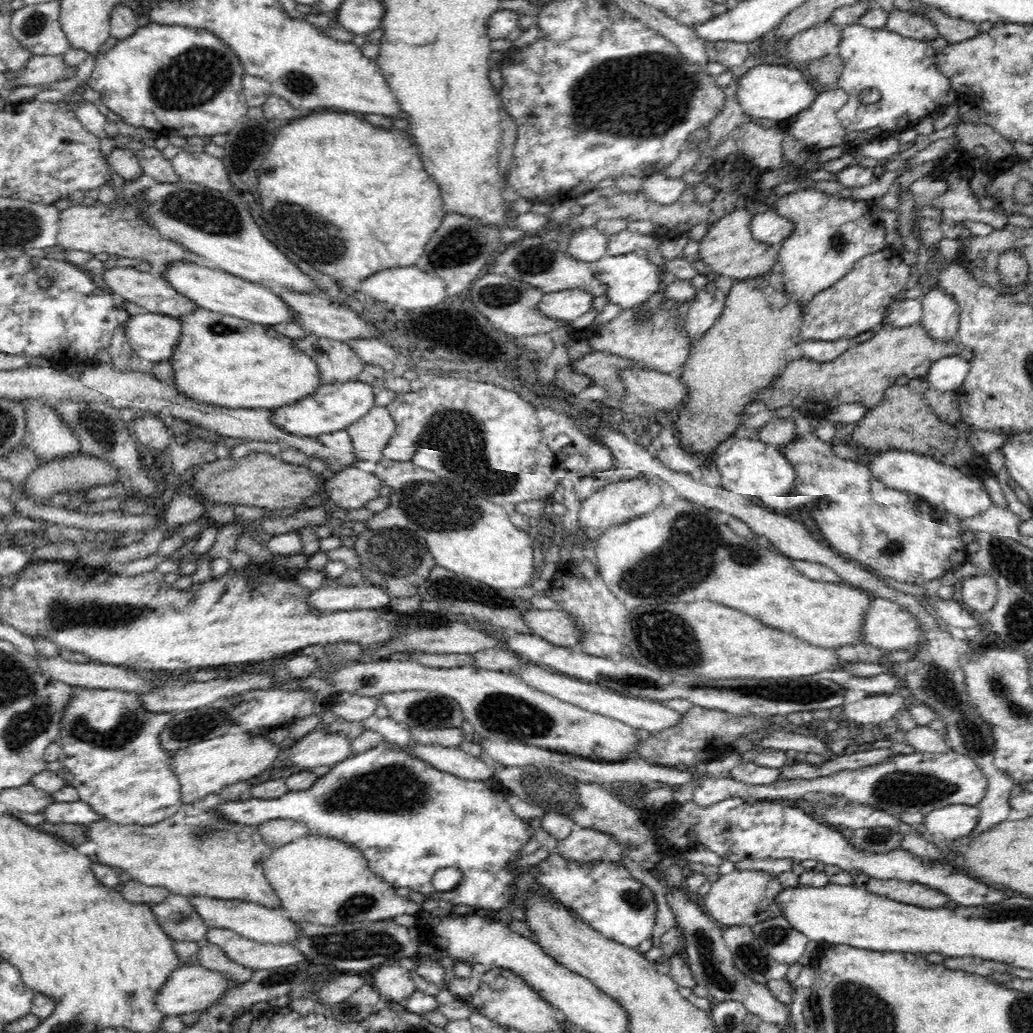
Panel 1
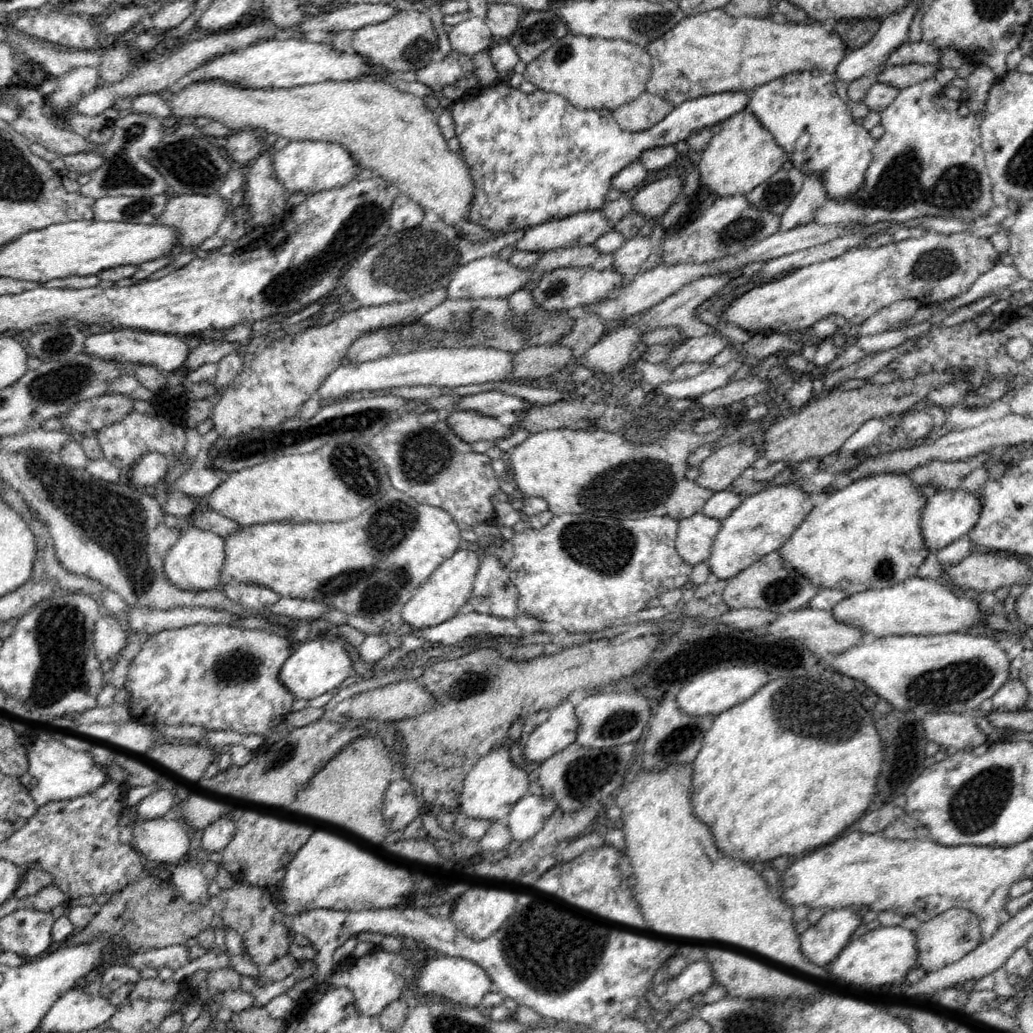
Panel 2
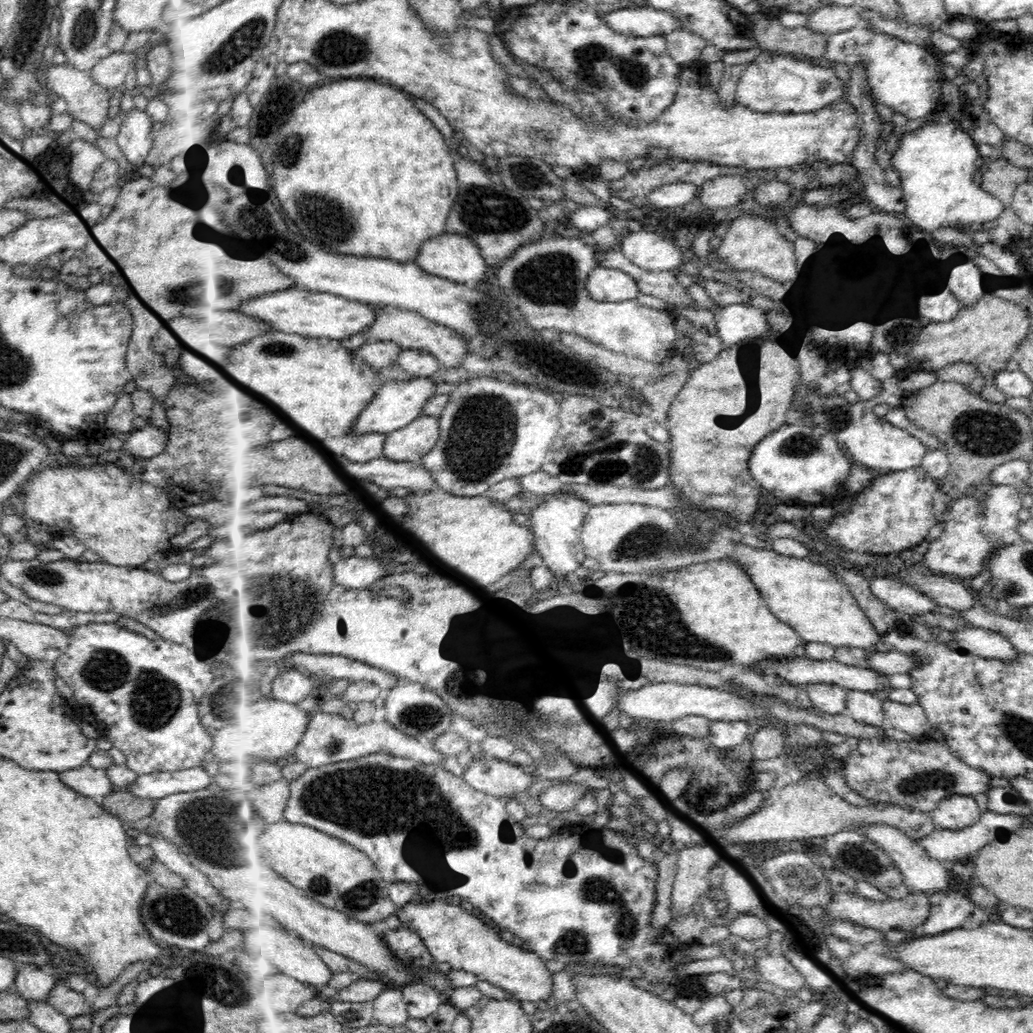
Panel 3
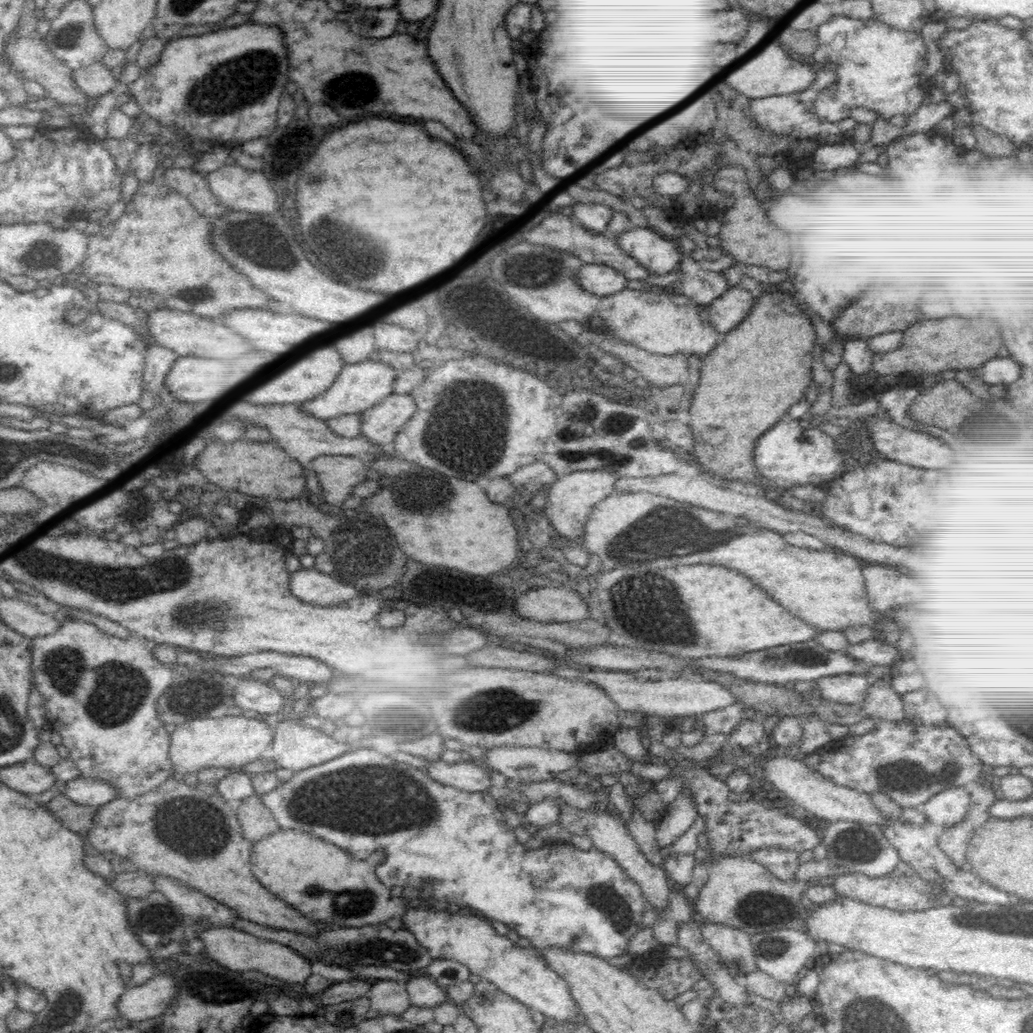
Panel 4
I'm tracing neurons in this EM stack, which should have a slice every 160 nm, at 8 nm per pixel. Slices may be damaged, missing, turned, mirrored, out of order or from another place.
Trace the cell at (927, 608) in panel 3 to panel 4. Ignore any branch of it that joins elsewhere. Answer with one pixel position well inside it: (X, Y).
(886, 587)

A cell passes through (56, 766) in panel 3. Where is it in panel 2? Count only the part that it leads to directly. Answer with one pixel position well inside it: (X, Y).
(928, 162)

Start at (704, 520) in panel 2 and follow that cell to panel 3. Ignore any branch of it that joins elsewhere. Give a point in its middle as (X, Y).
(417, 441)

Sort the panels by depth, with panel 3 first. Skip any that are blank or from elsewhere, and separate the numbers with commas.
3, 4, 1, 2

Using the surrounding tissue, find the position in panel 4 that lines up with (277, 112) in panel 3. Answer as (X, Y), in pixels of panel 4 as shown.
(303, 146)

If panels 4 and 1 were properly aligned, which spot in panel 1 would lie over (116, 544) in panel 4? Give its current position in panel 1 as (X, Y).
(135, 578)

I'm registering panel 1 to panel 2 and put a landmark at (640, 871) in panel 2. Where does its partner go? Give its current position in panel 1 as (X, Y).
(492, 163)

